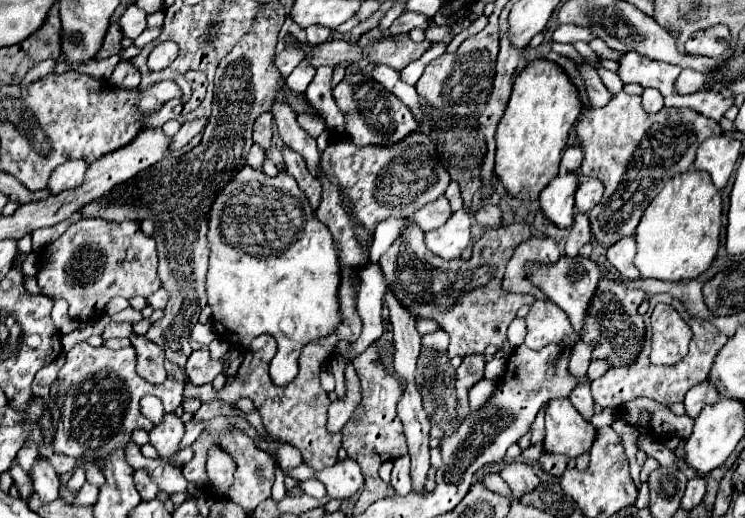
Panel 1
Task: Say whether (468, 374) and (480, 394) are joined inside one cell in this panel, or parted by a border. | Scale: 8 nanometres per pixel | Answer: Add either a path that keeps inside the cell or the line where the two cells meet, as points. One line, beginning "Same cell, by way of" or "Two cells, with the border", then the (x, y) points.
Two cells, with the border (471, 411), (469, 407), (469, 391), (472, 389), (472, 386), (474, 386), (474, 384), (477, 384), (484, 377)

